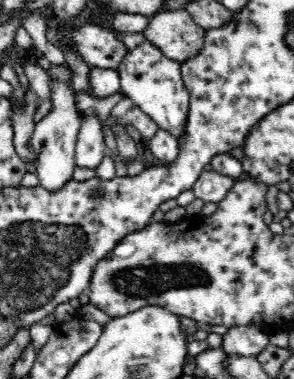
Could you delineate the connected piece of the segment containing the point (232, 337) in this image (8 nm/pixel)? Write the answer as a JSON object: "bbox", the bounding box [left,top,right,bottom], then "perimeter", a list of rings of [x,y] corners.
{"bbox":[220,325,271,359],"perimeter":[[[254,325],[230,327],[222,336],[223,341],[220,347],[229,355],[237,354],[256,359],[257,355],[271,344],[269,331]]]}

